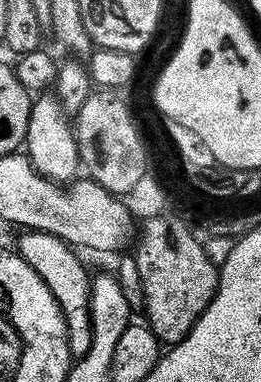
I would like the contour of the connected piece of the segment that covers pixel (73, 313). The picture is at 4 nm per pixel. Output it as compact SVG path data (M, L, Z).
M27 230L19 235L16 252L33 268L36 276L40 276L44 284L48 284L66 321L66 335L71 355L75 359L82 358L84 352L88 352L88 344L92 344L92 320L90 319L92 274L86 271L85 264L78 259L79 251L64 240L45 234L43 230Z

